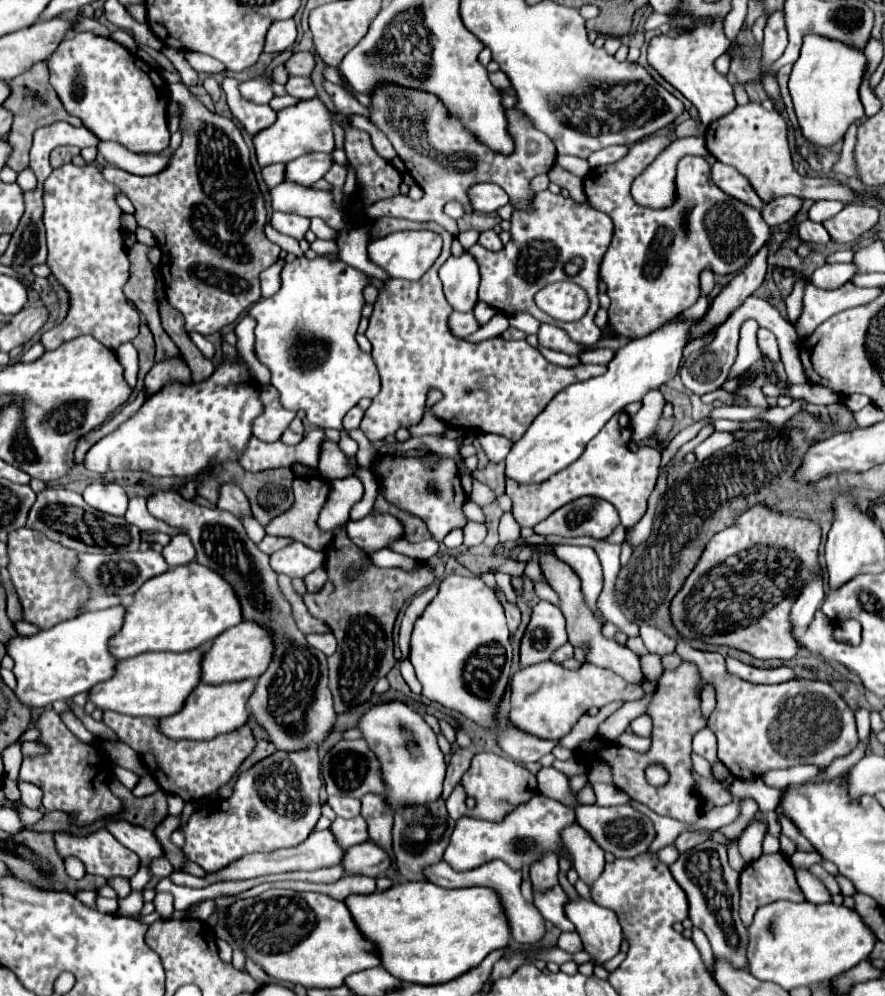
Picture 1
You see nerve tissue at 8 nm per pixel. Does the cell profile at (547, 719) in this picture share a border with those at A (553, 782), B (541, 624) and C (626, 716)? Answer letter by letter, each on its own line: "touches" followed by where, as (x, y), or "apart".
A: apart
B: touches (536, 663)
C: touches (635, 700)

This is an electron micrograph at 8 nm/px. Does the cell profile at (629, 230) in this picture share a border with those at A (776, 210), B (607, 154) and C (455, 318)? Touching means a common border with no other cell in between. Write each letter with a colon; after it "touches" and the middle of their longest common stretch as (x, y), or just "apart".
A: touches (764, 219)
B: touches (614, 161)
C: apart

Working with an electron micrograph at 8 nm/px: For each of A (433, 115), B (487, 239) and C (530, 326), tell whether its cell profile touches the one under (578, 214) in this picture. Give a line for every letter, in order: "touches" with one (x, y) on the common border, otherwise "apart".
A: touches (530, 206)
B: touches (488, 249)
C: touches (529, 313)

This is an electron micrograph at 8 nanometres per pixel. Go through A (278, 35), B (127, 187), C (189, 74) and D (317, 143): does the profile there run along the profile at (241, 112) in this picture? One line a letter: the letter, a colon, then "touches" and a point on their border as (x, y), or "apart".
A: apart
B: touches (234, 119)
C: apart
D: touches (267, 126)

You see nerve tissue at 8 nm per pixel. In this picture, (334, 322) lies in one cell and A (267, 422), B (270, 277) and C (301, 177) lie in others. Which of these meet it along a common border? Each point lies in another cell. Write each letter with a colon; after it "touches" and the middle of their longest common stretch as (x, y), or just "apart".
A: touches (280, 401)
B: touches (280, 284)
C: apart

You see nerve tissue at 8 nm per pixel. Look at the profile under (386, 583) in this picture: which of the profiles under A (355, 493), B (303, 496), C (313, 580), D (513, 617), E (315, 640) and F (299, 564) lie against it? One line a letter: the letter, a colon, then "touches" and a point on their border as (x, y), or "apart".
A: touches (337, 526)
B: touches (329, 542)
C: touches (323, 584)
D: apart
E: touches (336, 643)
F: touches (323, 559)

